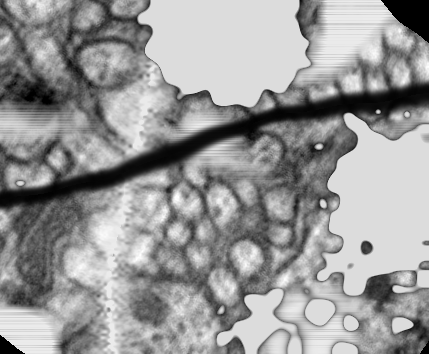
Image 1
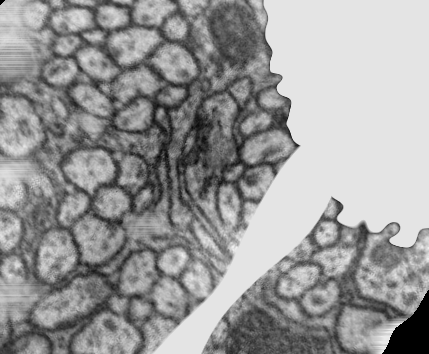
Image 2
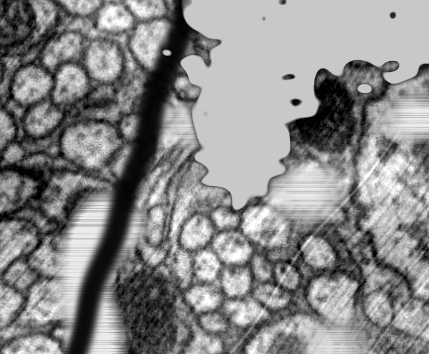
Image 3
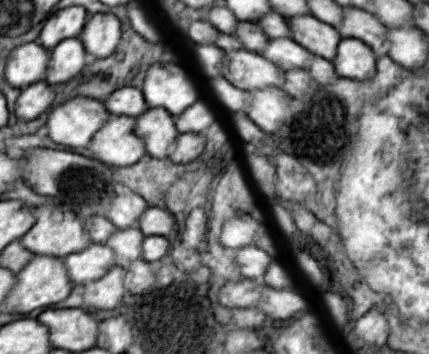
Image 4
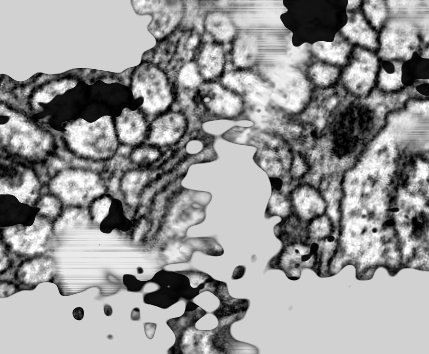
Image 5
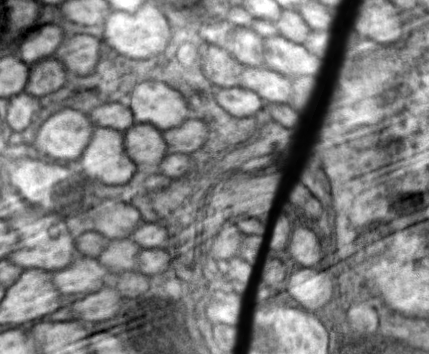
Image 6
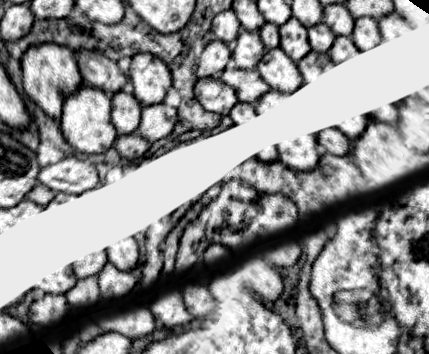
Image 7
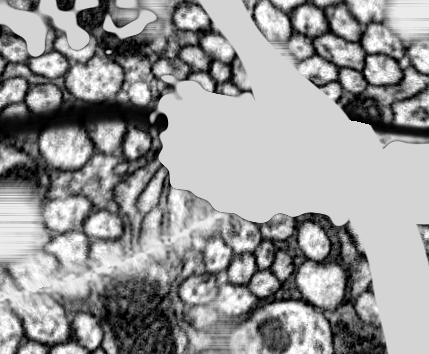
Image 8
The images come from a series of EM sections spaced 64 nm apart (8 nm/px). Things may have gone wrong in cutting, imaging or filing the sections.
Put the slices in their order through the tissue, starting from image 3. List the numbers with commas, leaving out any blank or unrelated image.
3, 4, 8, 6, 2, 5, 1, 7

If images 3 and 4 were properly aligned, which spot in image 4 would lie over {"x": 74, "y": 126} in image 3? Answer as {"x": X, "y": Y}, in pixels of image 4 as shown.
{"x": 66, "y": 107}

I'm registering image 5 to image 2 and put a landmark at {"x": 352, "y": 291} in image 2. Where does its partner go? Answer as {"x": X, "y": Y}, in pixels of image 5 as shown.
{"x": 185, "y": 330}

